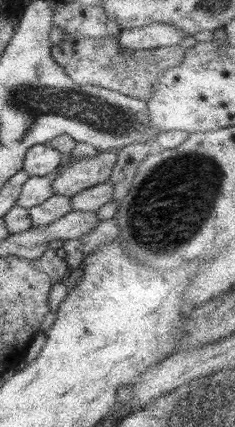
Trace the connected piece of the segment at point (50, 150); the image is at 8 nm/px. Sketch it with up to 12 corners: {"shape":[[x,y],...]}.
{"shape":[[49,144],[27,150],[22,169],[30,176],[54,175],[61,152]]}

